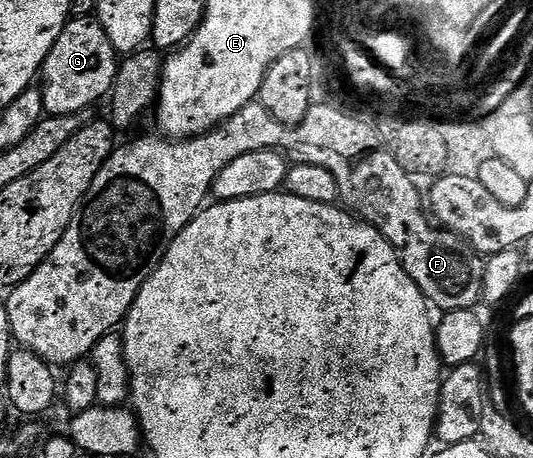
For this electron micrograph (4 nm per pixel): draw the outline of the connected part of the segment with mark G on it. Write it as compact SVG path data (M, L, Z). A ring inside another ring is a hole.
M72 16L57 43L53 43L53 51L49 51L41 70L44 110L52 117L90 110L90 105L110 94L119 62L120 58L113 43L109 43L109 35L105 35L102 23L94 16Z

